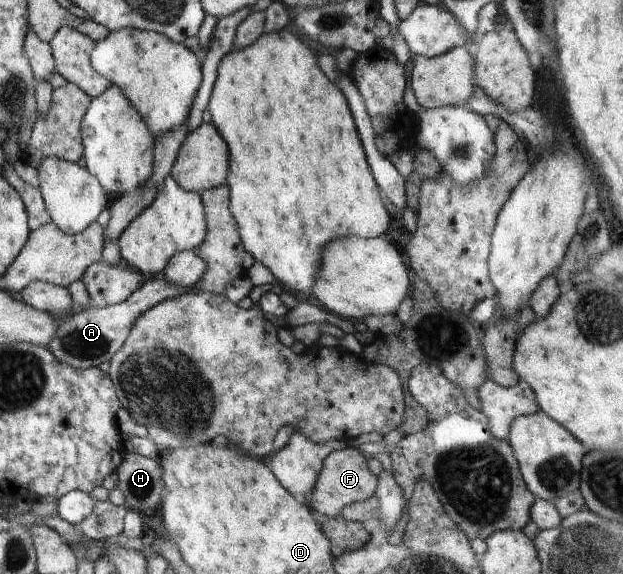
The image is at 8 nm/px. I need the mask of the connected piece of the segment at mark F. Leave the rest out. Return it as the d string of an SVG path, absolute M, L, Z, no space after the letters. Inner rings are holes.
M347 446L325 457L314 489L308 495L312 509L316 509L318 513L328 515L330 518L337 518L347 505L374 496L377 488L377 476L372 474L368 468L367 460L368 456L362 454L358 448Z

